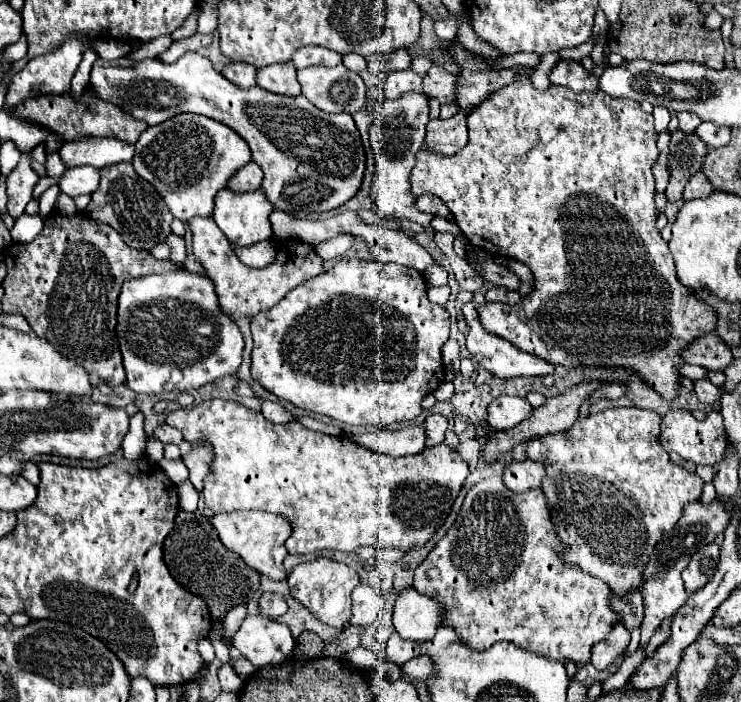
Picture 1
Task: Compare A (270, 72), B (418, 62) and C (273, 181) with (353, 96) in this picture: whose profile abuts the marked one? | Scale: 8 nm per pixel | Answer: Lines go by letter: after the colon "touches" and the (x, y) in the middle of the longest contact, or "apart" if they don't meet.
A: touches (298, 81)
B: apart
C: touches (320, 108)

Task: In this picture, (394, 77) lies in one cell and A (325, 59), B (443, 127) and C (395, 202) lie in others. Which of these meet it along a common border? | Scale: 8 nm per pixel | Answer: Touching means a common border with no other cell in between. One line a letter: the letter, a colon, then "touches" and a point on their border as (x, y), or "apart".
A: apart
B: apart
C: touches (403, 94)

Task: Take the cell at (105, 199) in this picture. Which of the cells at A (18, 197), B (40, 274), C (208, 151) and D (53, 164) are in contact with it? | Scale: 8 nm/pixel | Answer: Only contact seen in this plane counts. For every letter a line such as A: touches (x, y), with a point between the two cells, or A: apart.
A: apart
B: touches (116, 230)
C: touches (154, 188)
D: apart

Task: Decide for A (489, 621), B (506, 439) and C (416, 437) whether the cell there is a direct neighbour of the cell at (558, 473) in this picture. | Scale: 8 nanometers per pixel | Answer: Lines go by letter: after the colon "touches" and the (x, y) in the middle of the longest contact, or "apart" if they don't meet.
A: touches (565, 546)
B: touches (554, 432)
C: apart

